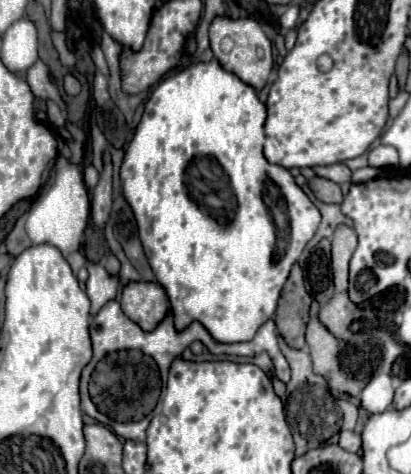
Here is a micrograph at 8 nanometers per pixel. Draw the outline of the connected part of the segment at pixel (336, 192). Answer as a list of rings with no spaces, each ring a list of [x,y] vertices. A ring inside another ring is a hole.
[[[312,178],[312,180],[308,180],[308,186],[310,186],[310,190],[314,192],[314,196],[316,196],[318,200],[322,200],[322,202],[336,202],[336,204],[342,202],[340,186],[334,184],[332,180]]]

